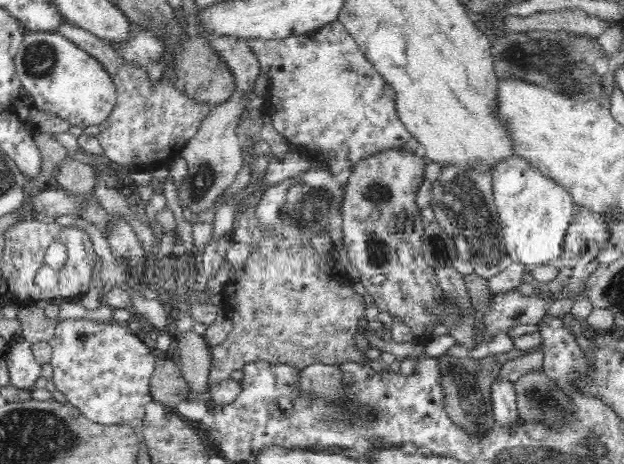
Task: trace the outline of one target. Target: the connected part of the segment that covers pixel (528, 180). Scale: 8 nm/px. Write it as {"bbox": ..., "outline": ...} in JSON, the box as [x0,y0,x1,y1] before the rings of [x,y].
{"bbox":[491,155,577,267],"outline":[[[519,155],[497,164],[491,176],[506,255],[512,262],[533,267],[557,262],[562,240],[577,210],[569,193]]]}

